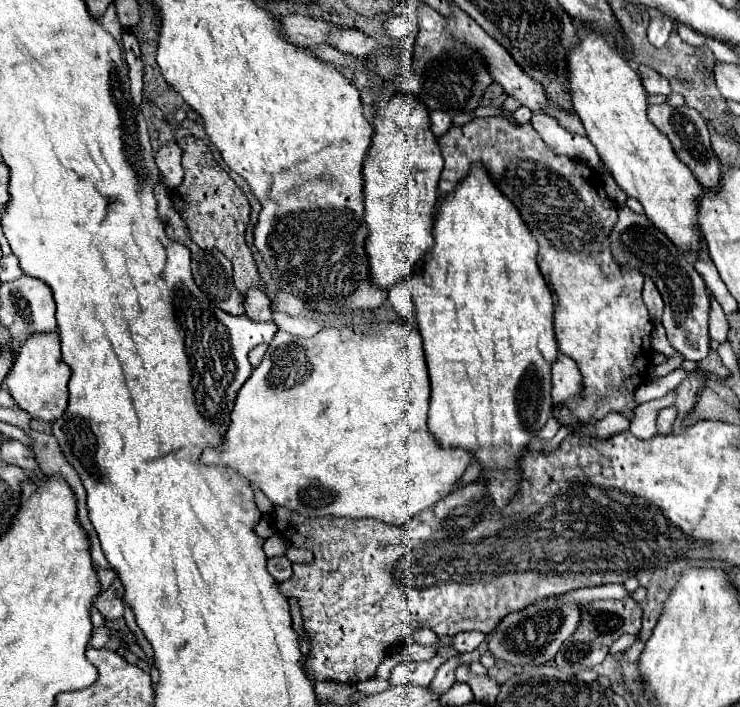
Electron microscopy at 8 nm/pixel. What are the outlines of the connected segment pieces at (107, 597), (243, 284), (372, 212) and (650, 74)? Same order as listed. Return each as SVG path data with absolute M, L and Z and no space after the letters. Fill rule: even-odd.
M116 578L116 582L112 582L112 586L110 586L110 590L106 592L106 594L102 594L102 596L98 596L96 598L96 602L94 602L94 606L102 612L102 616L104 618L122 618L122 612L120 612L120 608L122 608L122 594L118 594L118 586L120 582L118 582L118 578Z
M186 136L178 142L182 148L182 166L184 166L184 182L180 188L172 192L172 200L180 216L186 220L192 240L204 250L222 252L234 266L234 284L240 294L246 294L250 286L262 288L252 252L246 246L244 232L248 224L250 204L242 190L234 184L234 180L226 174L226 170L216 162L208 144L194 136Z
M410 92L396 94L386 104L380 104L374 112L374 136L368 158L364 160L364 222L368 226L366 254L372 286L380 286L390 292L400 280L404 280L414 266L432 250L434 236L434 212L438 202L438 178L442 174L442 154L436 144L436 136L430 132L430 116L420 100Z
M640 66L638 72L640 72L640 78L642 78L644 90L648 94L664 94L664 96L668 96L672 92L668 80L664 76L660 76L656 70L652 70L650 66Z

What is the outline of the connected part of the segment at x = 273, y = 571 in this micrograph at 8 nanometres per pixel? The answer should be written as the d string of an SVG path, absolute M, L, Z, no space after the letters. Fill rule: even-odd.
M276 556L268 560L268 572L276 582L284 582L292 576L292 564L284 556Z

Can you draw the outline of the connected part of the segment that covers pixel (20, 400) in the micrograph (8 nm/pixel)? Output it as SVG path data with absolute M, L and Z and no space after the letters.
M56 332L54 334L32 334L20 346L14 366L10 374L6 376L6 386L18 408L28 412L36 420L54 422L64 414L68 406L68 380L70 380L70 368L60 358L58 334Z

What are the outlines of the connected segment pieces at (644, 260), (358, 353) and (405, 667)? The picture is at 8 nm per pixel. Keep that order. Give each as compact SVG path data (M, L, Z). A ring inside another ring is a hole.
M628 206L618 210L618 222L610 230L610 252L620 268L638 268L642 276L648 276L660 290L666 310L664 310L664 330L668 336L670 346L680 352L686 360L700 362L708 356L710 350L710 336L708 336L708 312L710 312L710 298L704 286L702 276L694 270L692 262L686 254L676 248L664 232L650 224L646 216L634 214Z
M382 322L372 328L370 336L354 334L352 330L332 330L326 328L318 332L312 338L298 338L284 330L278 330L272 344L268 346L268 352L264 354L262 362L254 368L250 378L240 388L234 410L230 414L230 426L226 430L226 436L222 444L204 448L200 462L204 466L224 466L232 468L236 474L248 478L250 486L256 490L262 490L266 498L274 506L284 506L292 512L298 512L300 516L308 518L324 518L324 516L340 516L340 518L376 518L386 524L406 524L412 516L420 514L422 510L430 508L438 500L442 500L446 494L450 494L456 480L464 474L466 466L470 464L470 456L462 450L442 450L436 440L430 436L426 426L428 416L428 404L430 404L430 382L428 382L428 370L424 362L424 350L422 350L422 338L418 330L412 330L408 324L402 322Z
M434 656L426 662L404 662L404 664L398 664L394 670L392 670L392 676L390 676L390 686L420 686L420 688L426 688L432 678L434 678L434 672L438 670L438 666L442 664L444 660L440 656Z

